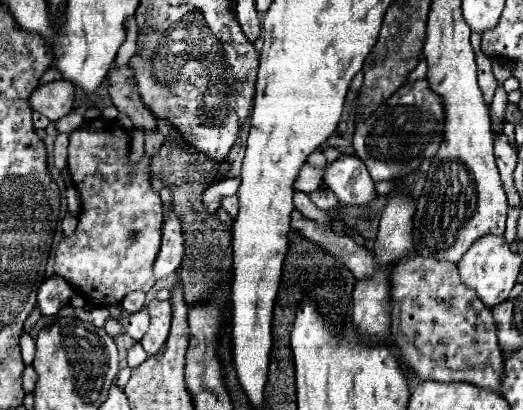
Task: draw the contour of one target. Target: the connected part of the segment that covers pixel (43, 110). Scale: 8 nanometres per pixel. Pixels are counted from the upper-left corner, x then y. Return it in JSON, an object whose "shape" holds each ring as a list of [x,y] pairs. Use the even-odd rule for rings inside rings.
{"shape":[[[54,80],[48,84],[38,86],[30,98],[28,104],[34,112],[44,114],[52,122],[64,118],[74,104],[74,86],[64,80]]]}

